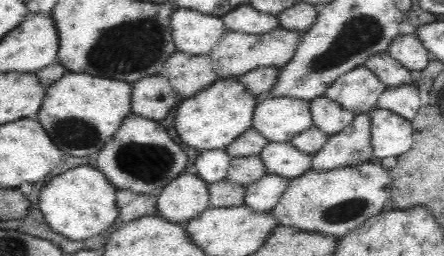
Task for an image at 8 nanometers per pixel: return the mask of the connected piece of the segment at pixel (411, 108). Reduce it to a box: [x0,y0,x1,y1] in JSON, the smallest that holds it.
[376,84,421,122]

